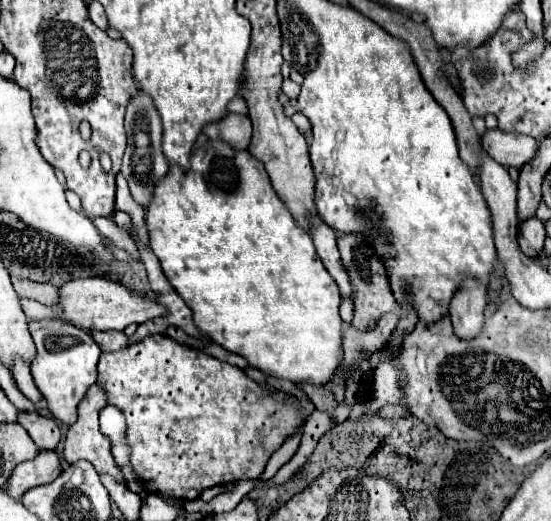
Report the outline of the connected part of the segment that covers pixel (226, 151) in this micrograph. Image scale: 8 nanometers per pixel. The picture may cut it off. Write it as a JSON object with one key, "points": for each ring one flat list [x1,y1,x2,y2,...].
{"points":[[209,141,201,149,197,149,191,155,191,169,183,171,181,167,171,167,169,173,155,185,155,193,151,199,151,205,145,213,145,225,149,229,149,239,151,239,151,249,161,261,161,269,167,275,169,283,173,289,183,297,183,301,191,307,193,311,193,321,199,327,201,333,205,333,213,343,225,347,231,353,237,353,247,359,247,363,267,377,277,377,277,379,289,379,291,383,313,383,313,385,327,385,335,377,335,371,339,367,341,359,341,317,339,317,339,303,341,303,341,293,333,281,333,277,327,273,323,267,319,255,315,253,315,245,305,229,301,229,287,209,287,205,279,199,275,193,269,175,265,167,249,153,249,151,237,151,231,145,223,141]]}

